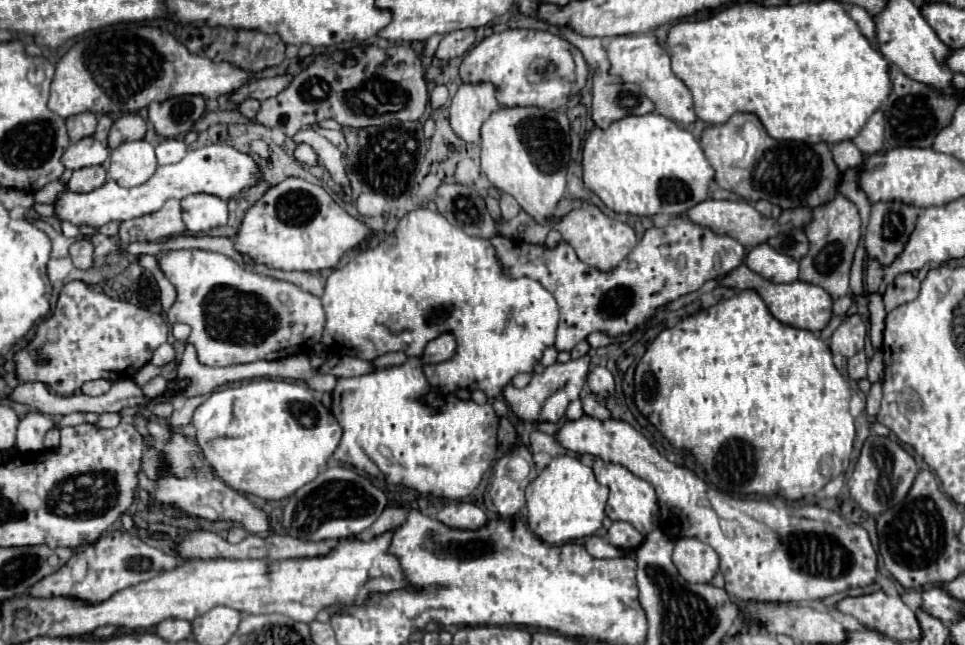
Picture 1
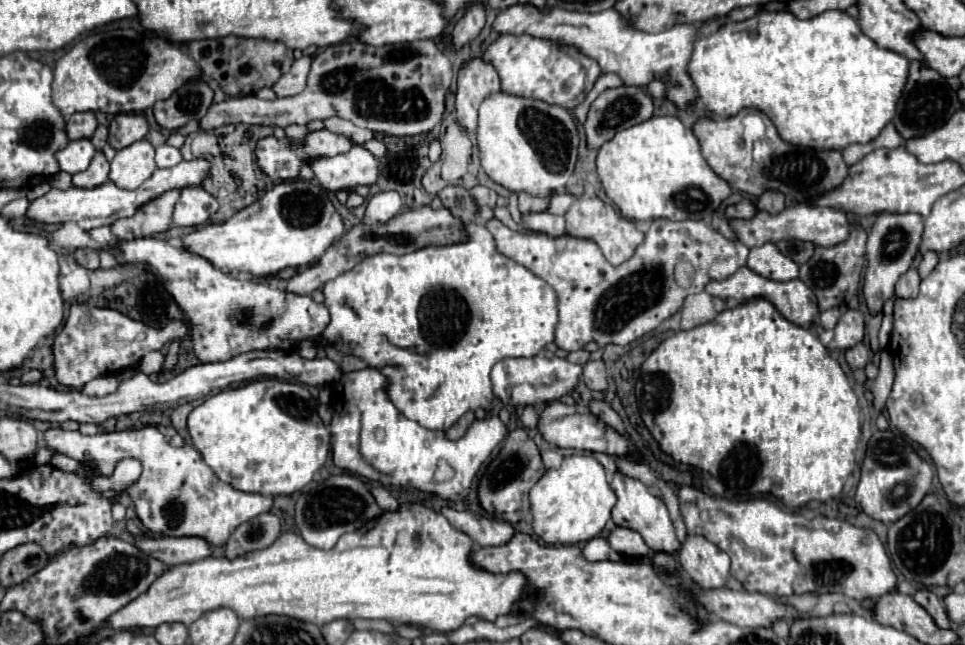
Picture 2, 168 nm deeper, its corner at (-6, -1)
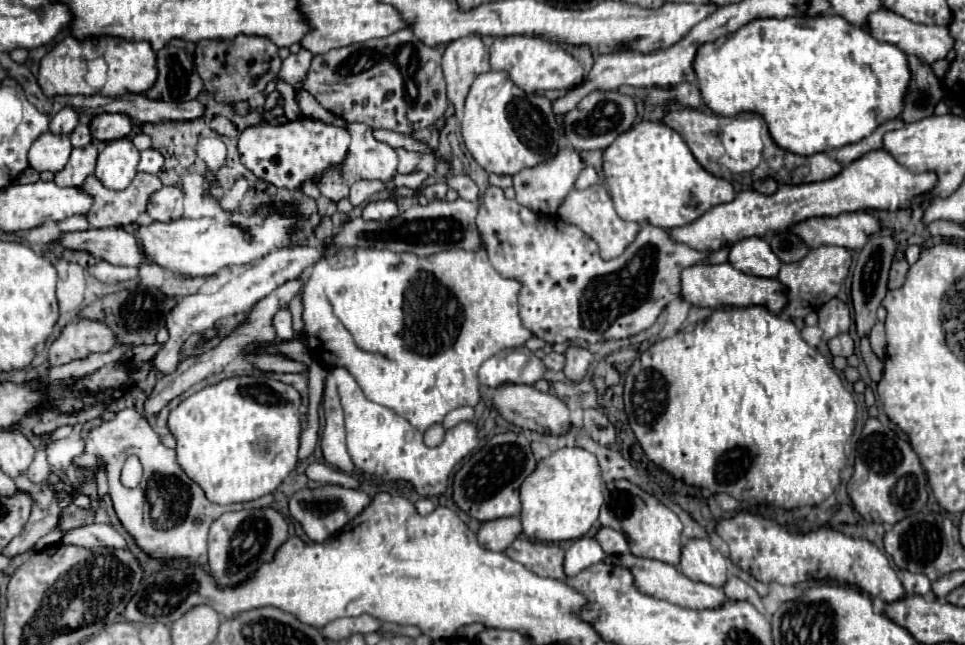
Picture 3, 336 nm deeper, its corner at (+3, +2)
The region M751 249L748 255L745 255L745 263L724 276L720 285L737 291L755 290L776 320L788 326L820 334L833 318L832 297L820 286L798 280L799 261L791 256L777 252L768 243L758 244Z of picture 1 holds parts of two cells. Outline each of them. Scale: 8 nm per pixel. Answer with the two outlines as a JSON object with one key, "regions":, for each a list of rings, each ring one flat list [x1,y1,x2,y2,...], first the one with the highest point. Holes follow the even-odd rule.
{"regions":[[[768,243,751,247,745,255,745,265,756,274,774,283,788,283,798,280,799,261,787,254,777,252]],[[745,263,724,276,720,280,720,285,726,288,733,288,737,291,747,289,755,290,760,298,763,298,763,302,766,303,769,312,776,320,783,322,783,324,788,324,788,326,810,330,810,332,815,334,820,334,833,318,833,299,820,286,814,286,808,284,808,282,801,282,801,280,788,283,770,282,770,280,756,274,756,271,750,270]]]}

